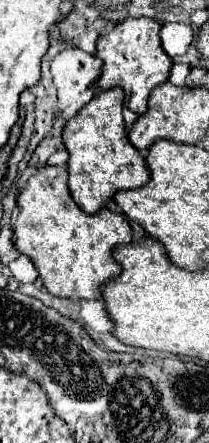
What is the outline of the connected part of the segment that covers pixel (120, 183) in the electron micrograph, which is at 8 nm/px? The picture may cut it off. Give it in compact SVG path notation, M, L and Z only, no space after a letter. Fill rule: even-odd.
M119 87L101 91L77 113L77 117L67 121L63 141L69 151L69 189L75 203L85 213L97 213L117 191L137 189L151 179L145 157L127 139L123 121L123 91Z

